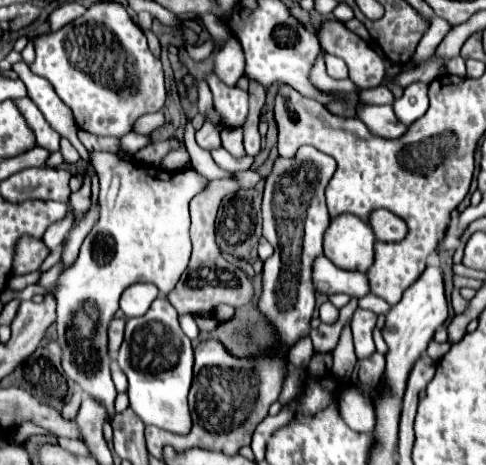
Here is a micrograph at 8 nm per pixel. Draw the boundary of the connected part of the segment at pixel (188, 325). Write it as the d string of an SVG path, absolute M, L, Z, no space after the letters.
M190 315L180 317L180 327L182 327L182 331L184 331L192 341L198 341L198 337L200 337L200 329L198 329L194 317L190 317Z

